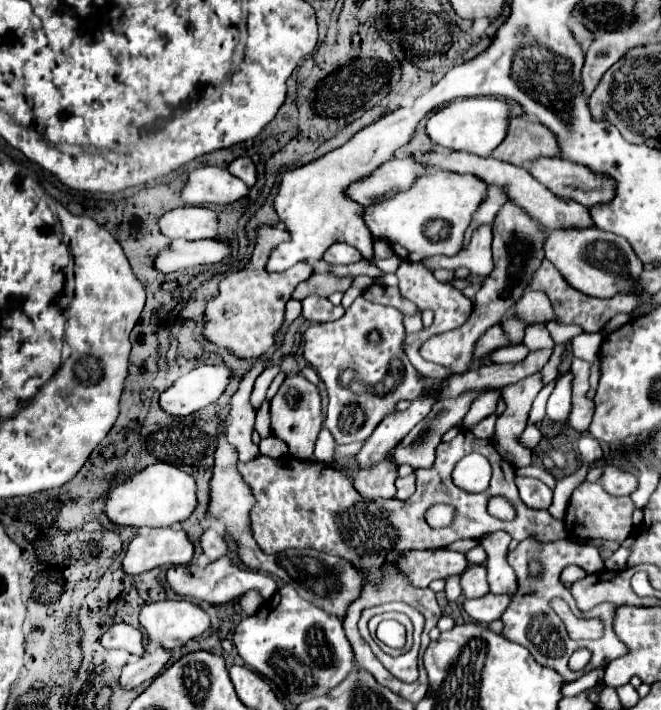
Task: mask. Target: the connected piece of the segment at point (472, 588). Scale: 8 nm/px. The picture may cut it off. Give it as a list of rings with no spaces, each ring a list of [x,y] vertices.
[[[470,566],[460,576],[460,586],[464,590],[466,598],[482,598],[490,592],[488,580],[486,580],[486,566]]]

